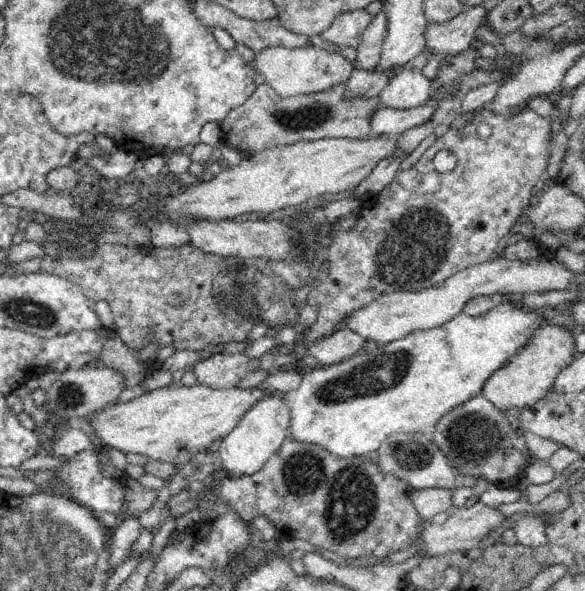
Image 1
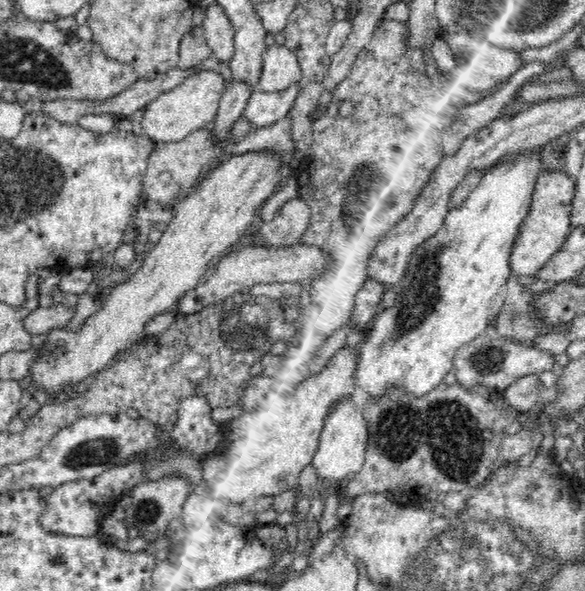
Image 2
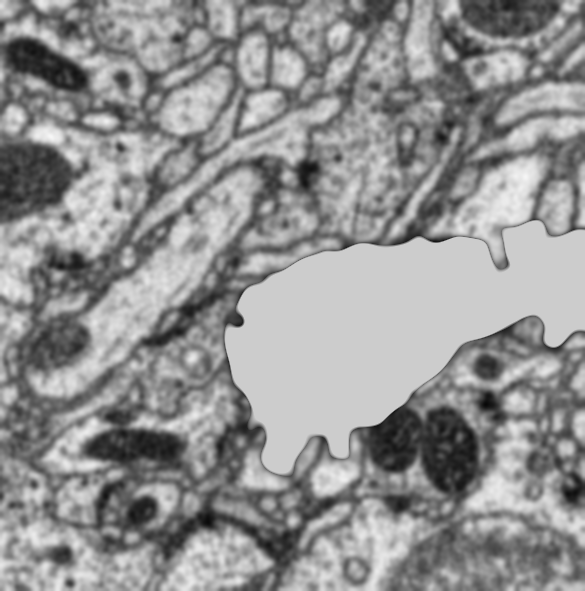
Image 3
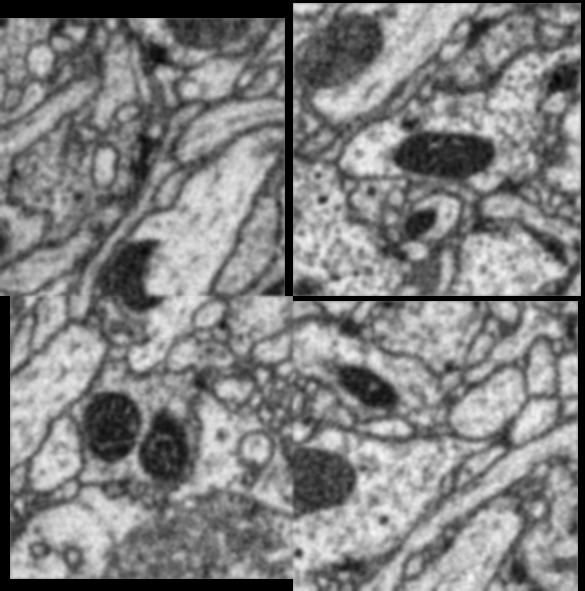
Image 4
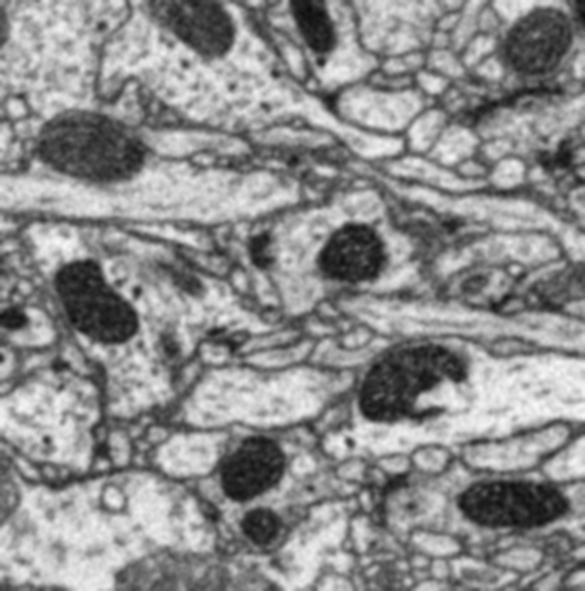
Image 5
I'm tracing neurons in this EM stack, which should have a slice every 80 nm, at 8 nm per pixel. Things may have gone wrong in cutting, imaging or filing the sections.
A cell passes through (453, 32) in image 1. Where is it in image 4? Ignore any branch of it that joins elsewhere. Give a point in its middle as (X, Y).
(534, 323)

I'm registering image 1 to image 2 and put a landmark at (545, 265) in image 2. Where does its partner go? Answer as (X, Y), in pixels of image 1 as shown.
(516, 407)

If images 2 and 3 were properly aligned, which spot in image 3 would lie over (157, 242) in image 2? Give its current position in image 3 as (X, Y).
(161, 236)

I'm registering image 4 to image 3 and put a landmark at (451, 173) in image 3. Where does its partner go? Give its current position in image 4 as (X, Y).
(150, 190)

